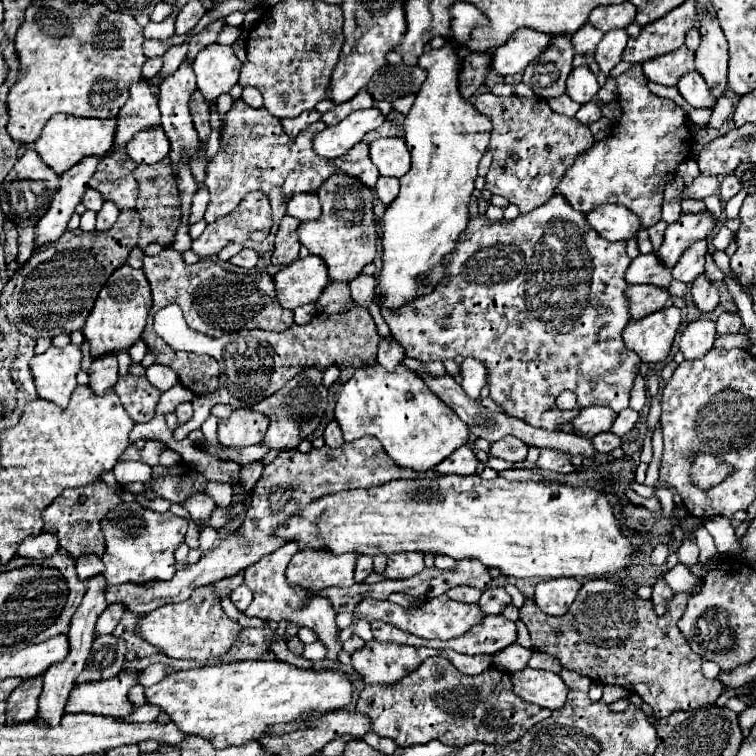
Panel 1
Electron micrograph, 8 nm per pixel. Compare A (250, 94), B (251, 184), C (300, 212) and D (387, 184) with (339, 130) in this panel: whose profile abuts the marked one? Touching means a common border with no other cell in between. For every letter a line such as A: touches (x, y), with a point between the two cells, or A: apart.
A: apart
B: touches (337, 157)
C: apart
D: apart

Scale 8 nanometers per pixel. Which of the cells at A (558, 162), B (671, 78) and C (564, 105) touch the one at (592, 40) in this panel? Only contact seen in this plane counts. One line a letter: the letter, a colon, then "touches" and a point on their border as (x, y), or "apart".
A: apart
B: apart
C: apart

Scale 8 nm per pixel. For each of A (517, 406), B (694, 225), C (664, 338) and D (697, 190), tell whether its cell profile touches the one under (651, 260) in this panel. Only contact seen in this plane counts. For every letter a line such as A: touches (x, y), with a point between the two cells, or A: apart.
A: touches (626, 271)
B: touches (661, 261)
C: apart
D: apart

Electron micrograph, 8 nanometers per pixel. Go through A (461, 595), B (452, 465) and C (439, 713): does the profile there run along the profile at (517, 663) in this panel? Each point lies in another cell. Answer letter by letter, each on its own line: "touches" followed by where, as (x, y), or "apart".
A: apart
B: apart
C: touches (500, 668)

